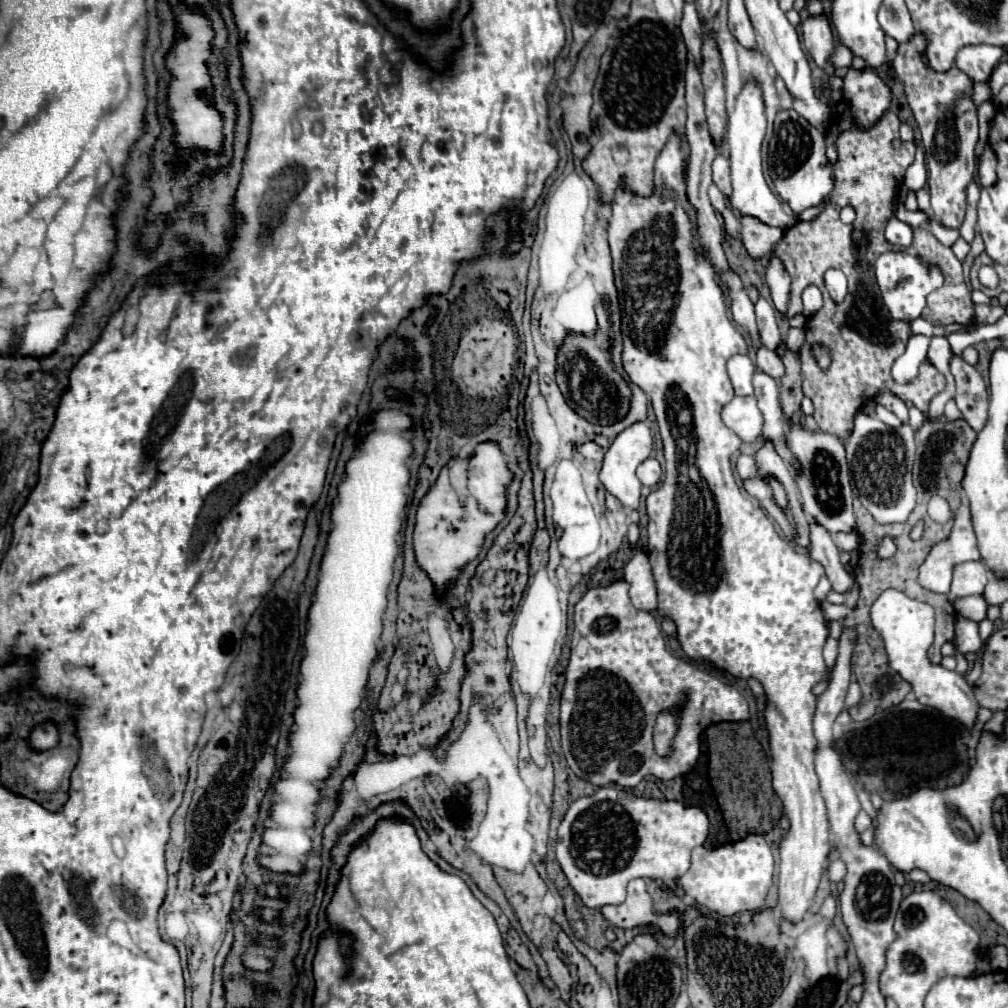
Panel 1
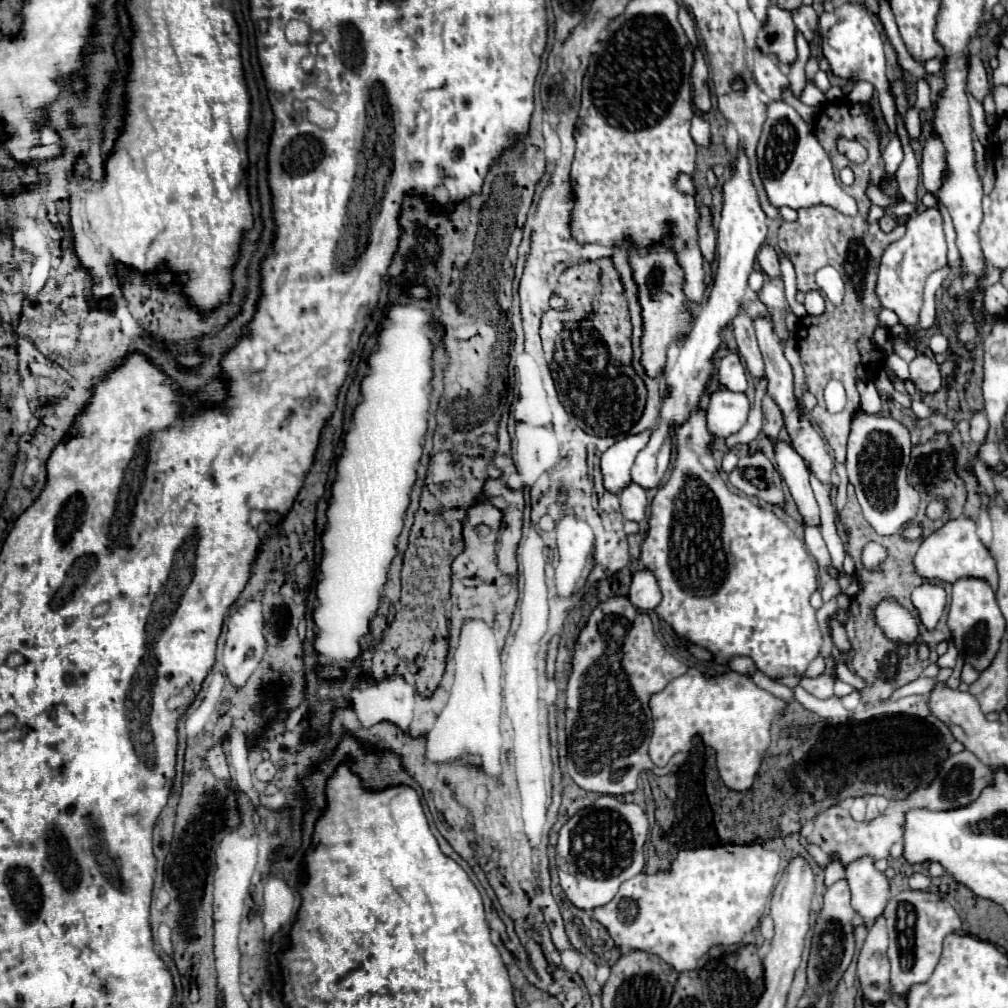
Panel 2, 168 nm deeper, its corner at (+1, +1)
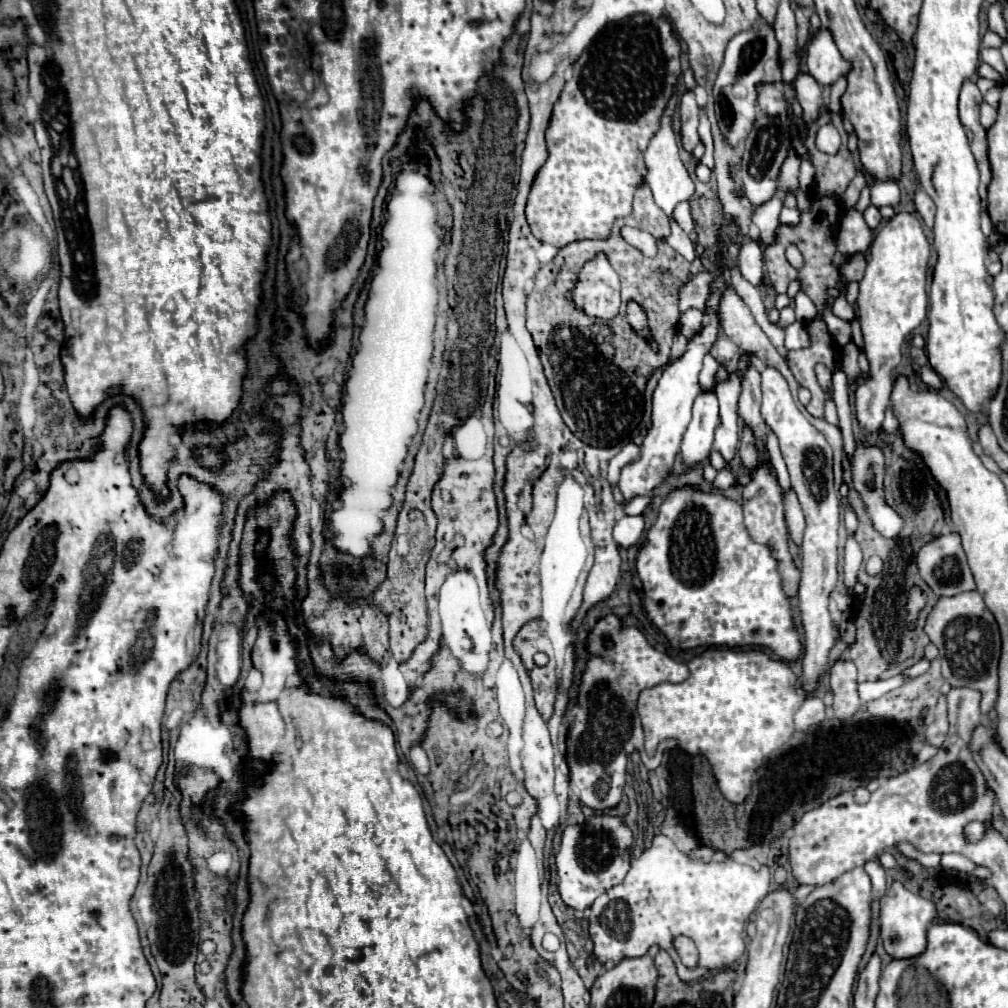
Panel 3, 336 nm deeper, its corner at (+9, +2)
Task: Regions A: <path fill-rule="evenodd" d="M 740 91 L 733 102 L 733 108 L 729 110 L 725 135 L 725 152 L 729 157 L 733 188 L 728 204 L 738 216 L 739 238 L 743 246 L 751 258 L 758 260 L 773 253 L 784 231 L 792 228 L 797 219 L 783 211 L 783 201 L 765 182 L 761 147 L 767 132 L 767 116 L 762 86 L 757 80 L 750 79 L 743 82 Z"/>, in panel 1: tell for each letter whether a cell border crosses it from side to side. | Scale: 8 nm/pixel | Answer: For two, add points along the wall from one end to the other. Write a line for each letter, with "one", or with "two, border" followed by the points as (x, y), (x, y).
A: two, border (738, 217), (746, 214), (755, 215), (765, 223), (777, 225), (784, 230)

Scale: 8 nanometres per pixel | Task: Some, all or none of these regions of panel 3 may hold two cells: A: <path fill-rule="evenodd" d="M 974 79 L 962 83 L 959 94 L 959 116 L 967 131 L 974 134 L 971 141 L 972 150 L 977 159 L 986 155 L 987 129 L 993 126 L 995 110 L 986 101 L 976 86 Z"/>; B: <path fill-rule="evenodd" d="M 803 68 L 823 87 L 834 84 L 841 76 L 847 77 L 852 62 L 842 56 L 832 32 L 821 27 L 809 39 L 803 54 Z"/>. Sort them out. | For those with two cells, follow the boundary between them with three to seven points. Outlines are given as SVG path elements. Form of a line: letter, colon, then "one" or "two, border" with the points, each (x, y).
A: two, border (983, 101), (978, 110), (978, 121), (986, 129)
B: one

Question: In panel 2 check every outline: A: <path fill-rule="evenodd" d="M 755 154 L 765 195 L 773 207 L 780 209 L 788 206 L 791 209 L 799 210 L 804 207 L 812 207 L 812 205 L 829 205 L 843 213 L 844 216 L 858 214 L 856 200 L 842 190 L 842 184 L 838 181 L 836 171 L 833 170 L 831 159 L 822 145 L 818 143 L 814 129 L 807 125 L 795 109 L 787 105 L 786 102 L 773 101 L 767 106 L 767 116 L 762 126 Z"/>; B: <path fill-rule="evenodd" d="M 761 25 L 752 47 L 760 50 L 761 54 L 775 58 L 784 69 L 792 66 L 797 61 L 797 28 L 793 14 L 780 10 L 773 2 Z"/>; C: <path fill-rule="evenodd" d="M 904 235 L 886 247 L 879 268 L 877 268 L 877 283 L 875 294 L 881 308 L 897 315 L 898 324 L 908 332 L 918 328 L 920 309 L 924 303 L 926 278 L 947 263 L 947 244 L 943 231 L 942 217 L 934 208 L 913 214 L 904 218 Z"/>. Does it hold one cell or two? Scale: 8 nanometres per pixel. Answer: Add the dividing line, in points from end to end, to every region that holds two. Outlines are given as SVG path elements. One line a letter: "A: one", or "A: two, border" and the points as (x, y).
A: one
B: one
C: one

